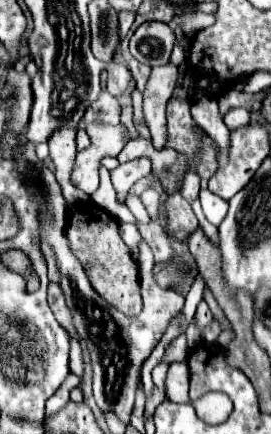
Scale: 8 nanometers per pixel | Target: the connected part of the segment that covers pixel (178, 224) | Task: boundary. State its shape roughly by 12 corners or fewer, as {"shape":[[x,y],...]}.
{"shape":[[177,189],[167,195],[167,235],[185,239],[197,227],[189,201]]}

